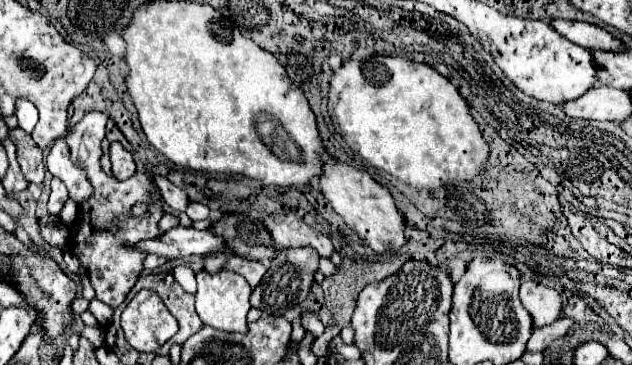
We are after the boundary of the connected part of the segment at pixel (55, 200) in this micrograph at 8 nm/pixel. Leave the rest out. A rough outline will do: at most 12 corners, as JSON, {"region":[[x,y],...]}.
{"region":[[52,178],[52,192],[48,200],[50,214],[60,214],[68,200],[64,182]]}

